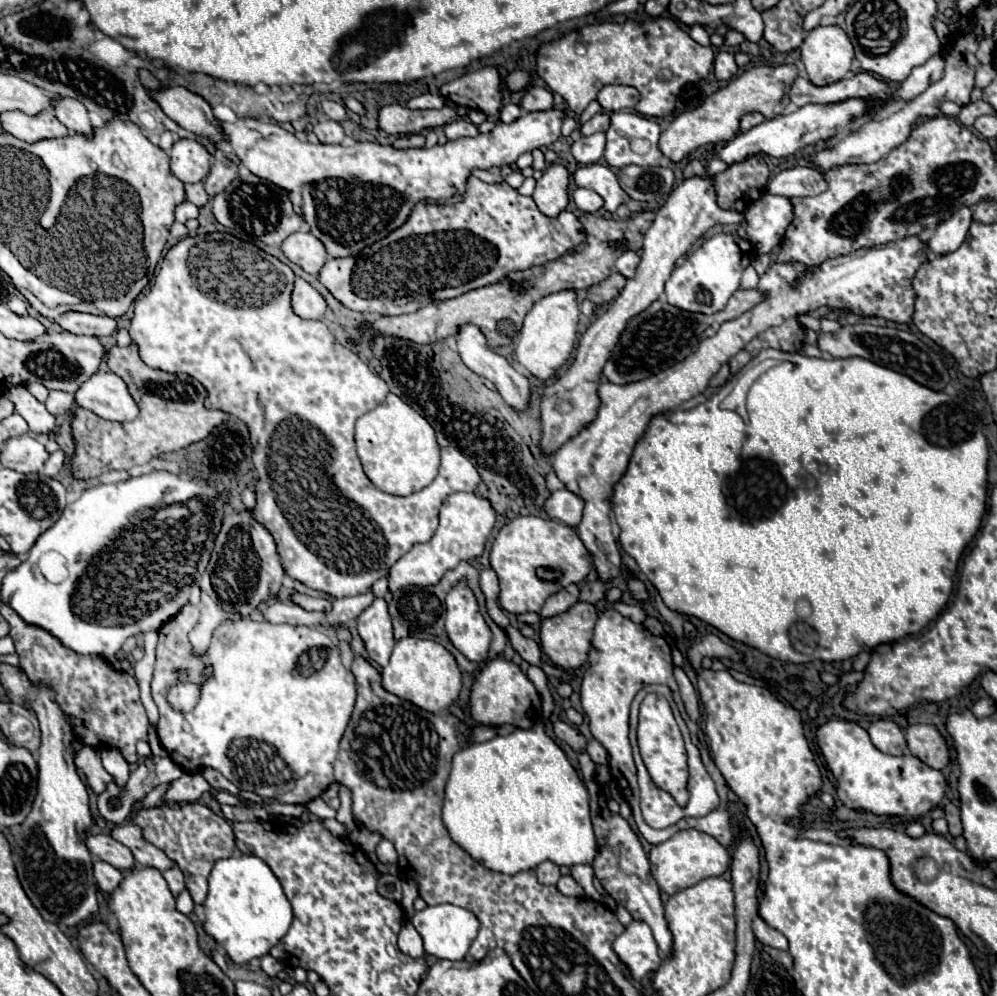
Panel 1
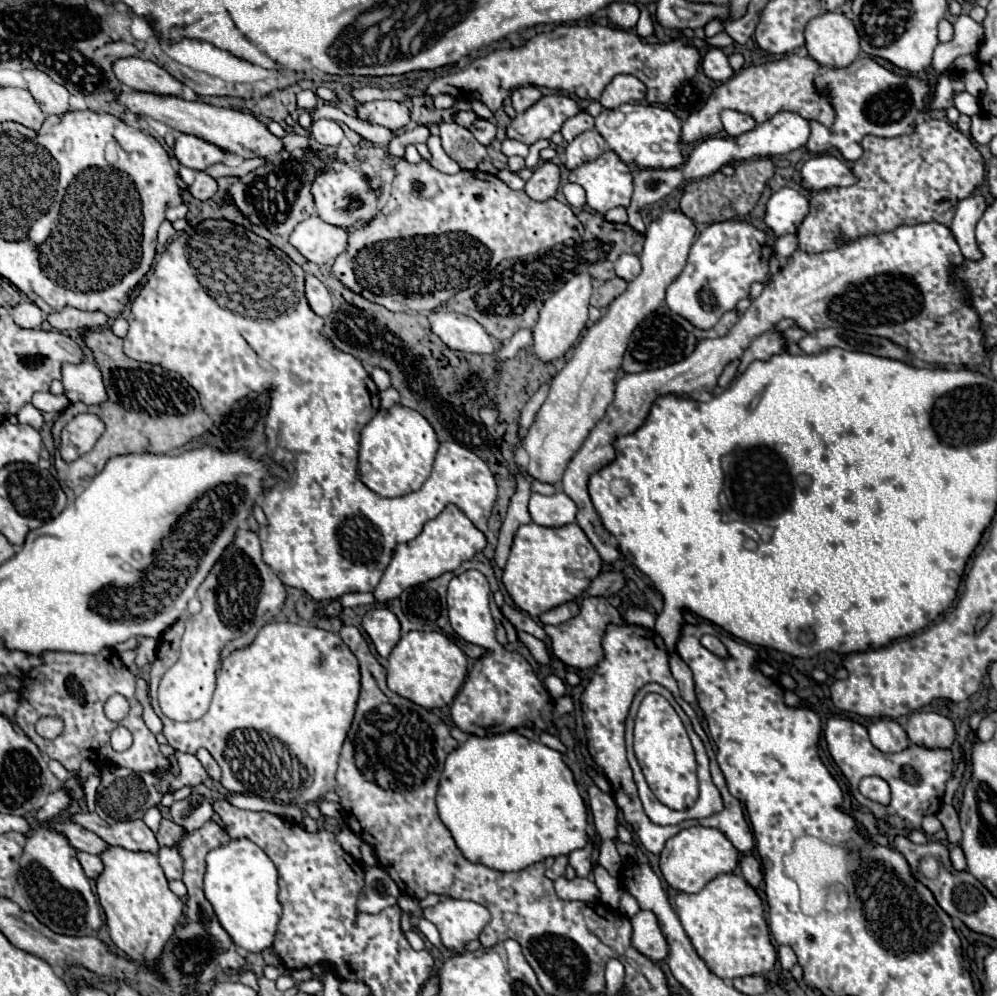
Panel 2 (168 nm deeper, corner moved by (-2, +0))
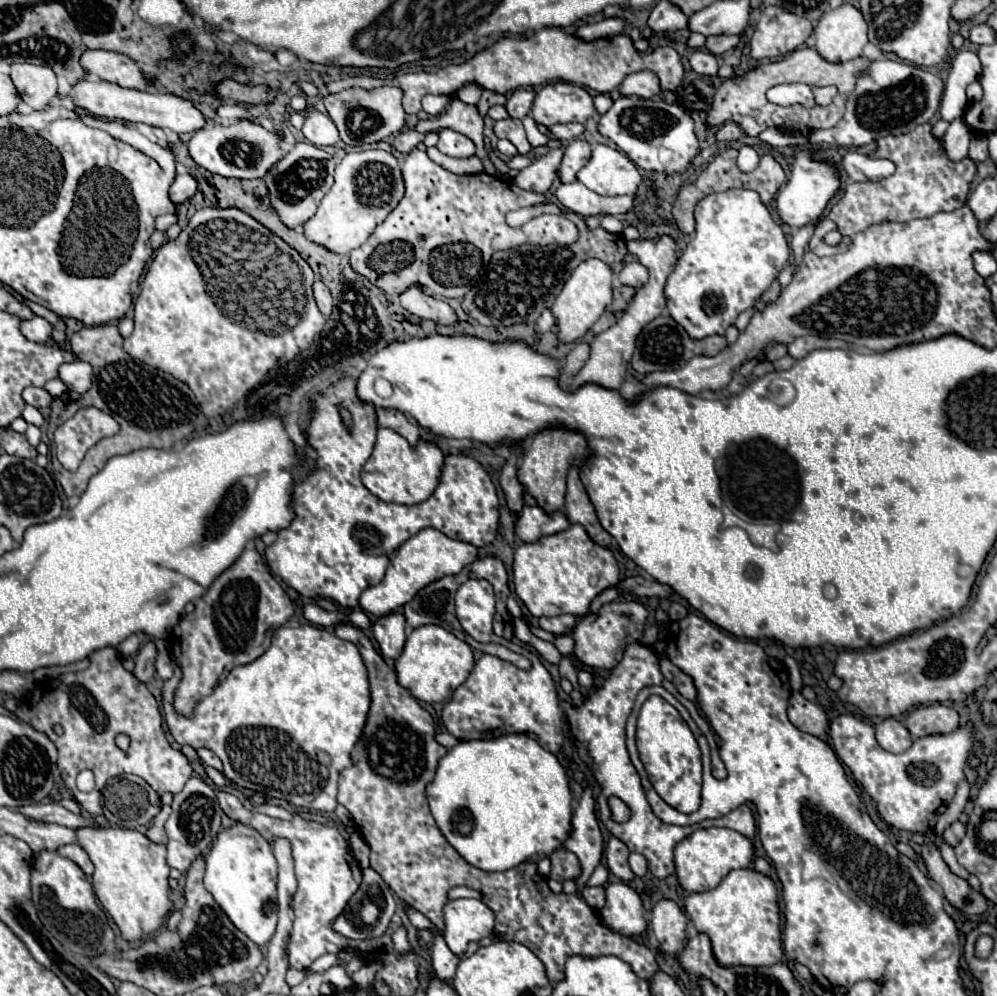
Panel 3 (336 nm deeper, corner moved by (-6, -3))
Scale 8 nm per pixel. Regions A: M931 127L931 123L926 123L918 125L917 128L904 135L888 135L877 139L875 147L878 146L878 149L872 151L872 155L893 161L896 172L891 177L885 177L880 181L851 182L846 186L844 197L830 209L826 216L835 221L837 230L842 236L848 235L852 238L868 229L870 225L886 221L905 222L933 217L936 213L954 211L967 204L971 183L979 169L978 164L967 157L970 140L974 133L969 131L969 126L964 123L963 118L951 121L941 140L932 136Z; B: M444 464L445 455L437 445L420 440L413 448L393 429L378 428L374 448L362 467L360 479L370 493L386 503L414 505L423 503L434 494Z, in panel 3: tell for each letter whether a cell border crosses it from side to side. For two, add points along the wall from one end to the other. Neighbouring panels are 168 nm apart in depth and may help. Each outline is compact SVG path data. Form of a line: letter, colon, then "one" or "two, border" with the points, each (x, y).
A: two, border (941, 139), (945, 154), (951, 160), (960, 160), (966, 155)
B: one

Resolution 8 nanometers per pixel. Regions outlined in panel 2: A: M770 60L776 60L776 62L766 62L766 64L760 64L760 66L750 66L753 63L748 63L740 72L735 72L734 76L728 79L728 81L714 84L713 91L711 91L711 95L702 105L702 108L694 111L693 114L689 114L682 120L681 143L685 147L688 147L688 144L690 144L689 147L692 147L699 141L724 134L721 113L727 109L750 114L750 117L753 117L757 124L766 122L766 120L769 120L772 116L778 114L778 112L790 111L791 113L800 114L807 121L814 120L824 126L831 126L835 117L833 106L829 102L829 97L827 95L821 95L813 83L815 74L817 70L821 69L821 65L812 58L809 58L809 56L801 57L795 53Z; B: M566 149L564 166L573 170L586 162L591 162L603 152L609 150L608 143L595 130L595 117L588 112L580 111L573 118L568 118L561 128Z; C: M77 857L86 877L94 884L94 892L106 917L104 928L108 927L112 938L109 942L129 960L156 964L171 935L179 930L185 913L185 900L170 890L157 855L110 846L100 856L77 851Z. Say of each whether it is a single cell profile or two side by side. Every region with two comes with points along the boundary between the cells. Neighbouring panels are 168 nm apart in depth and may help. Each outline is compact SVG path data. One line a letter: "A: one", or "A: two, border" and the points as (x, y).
A: one
B: two, border (594, 129), (582, 131), (565, 144)
C: two, border (100, 856), (102, 871), (94, 882)

